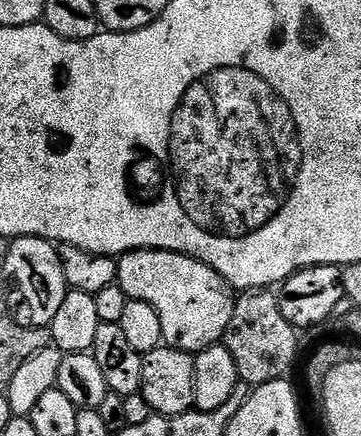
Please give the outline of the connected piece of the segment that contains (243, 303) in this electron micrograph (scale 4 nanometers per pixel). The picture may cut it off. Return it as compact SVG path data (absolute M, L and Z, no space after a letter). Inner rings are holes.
M245 290L233 301L231 326L227 326L223 343L231 358L235 358L238 377L256 386L290 375L297 360L297 336L298 329L283 318L283 310L279 310L279 302L272 291Z

